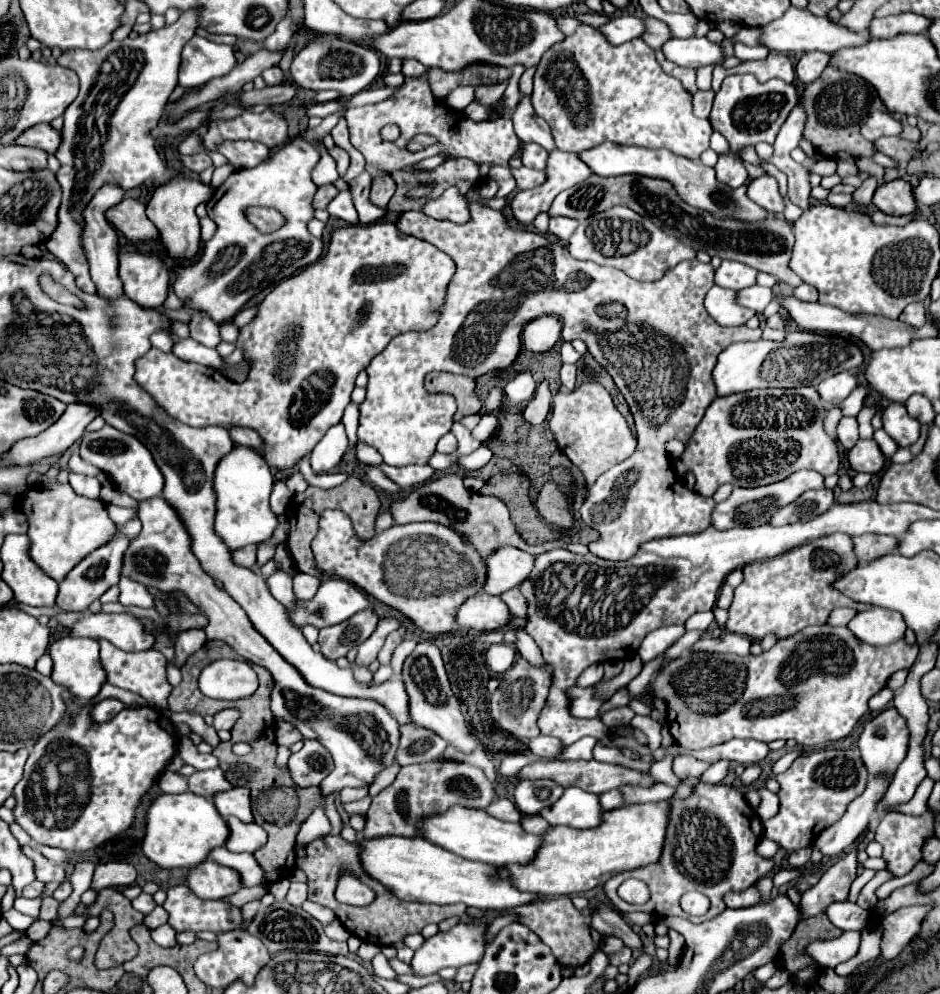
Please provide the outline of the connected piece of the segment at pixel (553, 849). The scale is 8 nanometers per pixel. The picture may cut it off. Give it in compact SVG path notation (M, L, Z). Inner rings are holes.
M671 800L629 804L605 812L603 824L591 830L573 830L555 826L543 834L543 846L537 858L525 866L507 866L511 880L519 890L543 896L573 896L603 886L613 874L655 864L661 858L665 830L669 824Z

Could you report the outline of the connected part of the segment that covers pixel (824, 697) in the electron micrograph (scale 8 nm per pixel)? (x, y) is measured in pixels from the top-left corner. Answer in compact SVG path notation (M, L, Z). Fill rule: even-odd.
M829 624L809 626L787 640L779 640L771 650L761 652L759 656L685 654L655 676L651 690L657 698L667 700L669 730L675 742L687 750L719 746L733 738L753 738L759 742L793 738L801 746L815 746L849 736L861 716L869 710L869 698L887 686L893 672L911 668L917 652L919 646L907 646L905 640L887 646L871 646L855 638L849 628L835 628ZM803 672L807 672L805 678L801 678Z

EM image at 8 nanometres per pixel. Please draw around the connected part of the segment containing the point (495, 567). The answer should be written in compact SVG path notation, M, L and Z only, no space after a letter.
M511 546L499 548L485 560L489 572L483 590L487 594L501 596L505 590L517 588L533 572L533 558L535 556Z

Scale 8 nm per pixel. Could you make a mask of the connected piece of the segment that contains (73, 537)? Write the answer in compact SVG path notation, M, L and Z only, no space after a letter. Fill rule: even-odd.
M45 478L41 486L33 486L23 496L23 500L19 498L17 508L29 518L29 538L33 542L31 552L29 552L31 558L39 564L39 568L43 568L57 582L61 582L65 578L65 574L69 574L69 570L73 570L73 566L77 566L77 562L81 562L81 558L85 558L89 552L105 546L105 542L109 542L109 538L113 538L113 534L117 534L117 530L119 530L117 524L109 518L107 506L103 500L89 500L89 498L77 496L69 484L57 484L55 480L49 480L49 478Z

